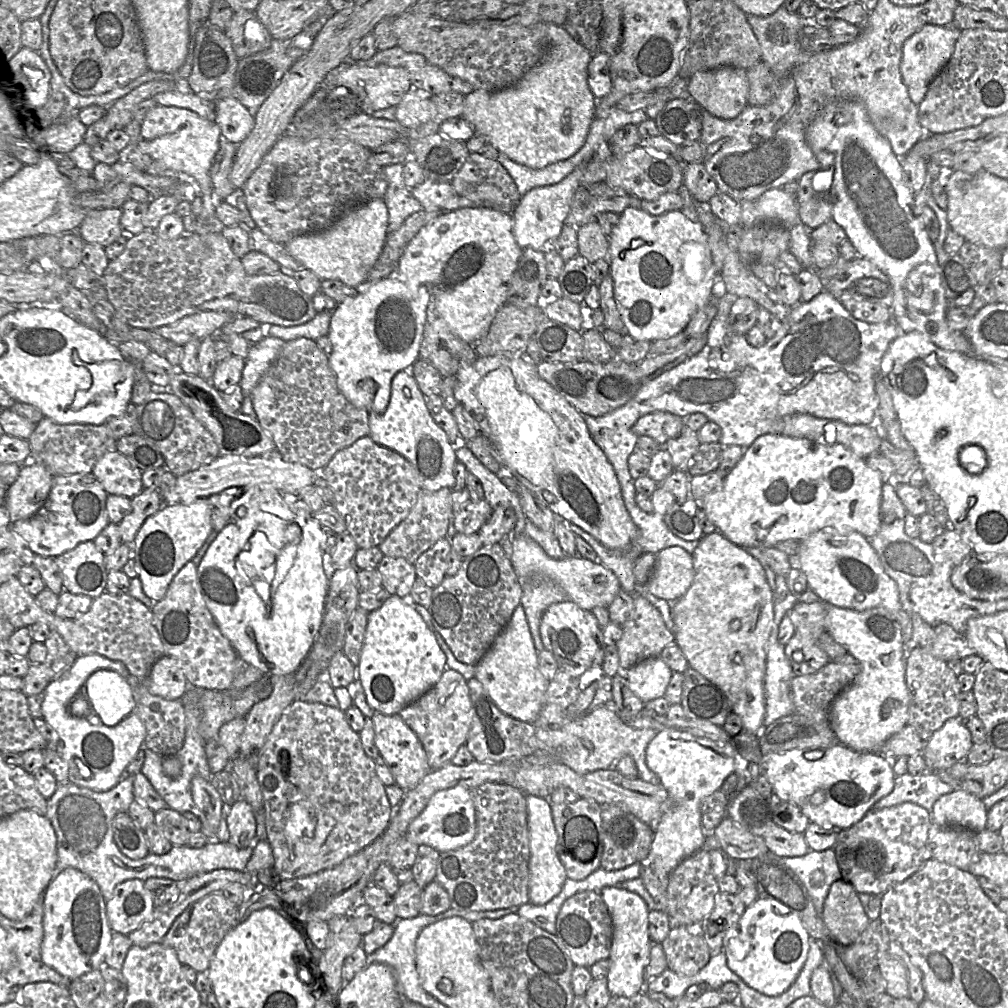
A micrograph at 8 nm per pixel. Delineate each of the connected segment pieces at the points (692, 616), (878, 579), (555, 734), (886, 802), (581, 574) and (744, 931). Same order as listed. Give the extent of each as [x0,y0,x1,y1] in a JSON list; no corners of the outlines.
[[671,531,773,738],[788,528,915,648],[533,700,658,784],[871,771,955,813],[508,528,621,611],[723,897,809,996]]

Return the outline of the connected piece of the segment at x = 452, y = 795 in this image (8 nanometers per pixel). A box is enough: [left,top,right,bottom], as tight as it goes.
[406,785,476,853]

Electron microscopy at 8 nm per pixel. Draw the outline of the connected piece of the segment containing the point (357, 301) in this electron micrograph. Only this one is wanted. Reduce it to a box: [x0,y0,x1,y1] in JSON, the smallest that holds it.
[328,277,427,412]

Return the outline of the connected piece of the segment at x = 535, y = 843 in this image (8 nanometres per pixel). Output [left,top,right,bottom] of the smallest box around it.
[525,795,567,905]

